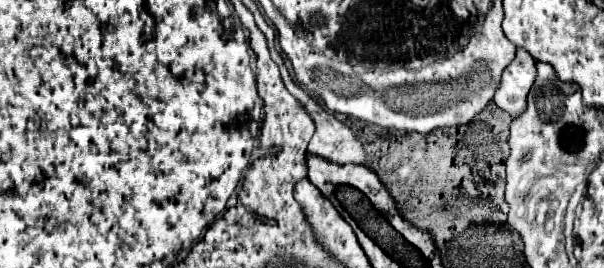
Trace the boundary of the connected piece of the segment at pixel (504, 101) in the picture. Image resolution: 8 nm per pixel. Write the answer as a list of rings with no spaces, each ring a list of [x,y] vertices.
[[[518,48],[514,62],[502,74],[502,84],[494,96],[496,106],[508,112],[512,118],[516,118],[526,108],[526,96],[534,80],[536,80],[536,60],[526,50]]]

